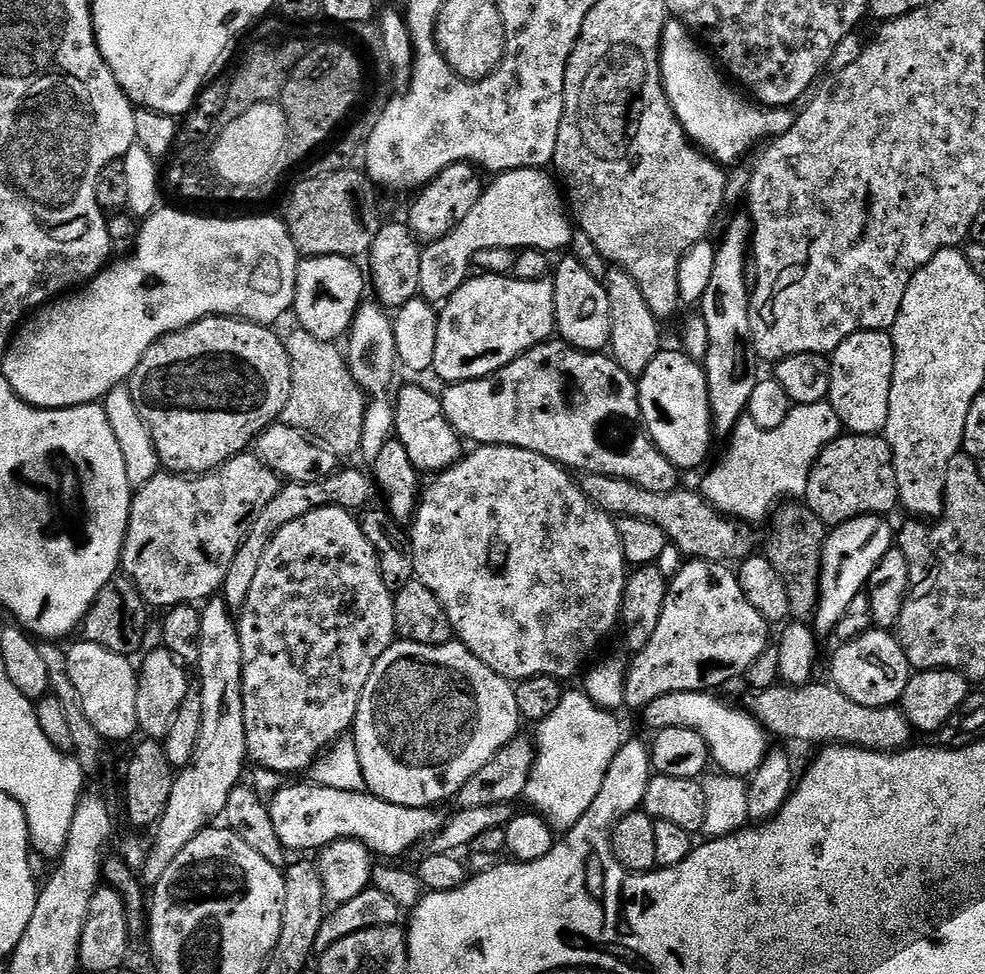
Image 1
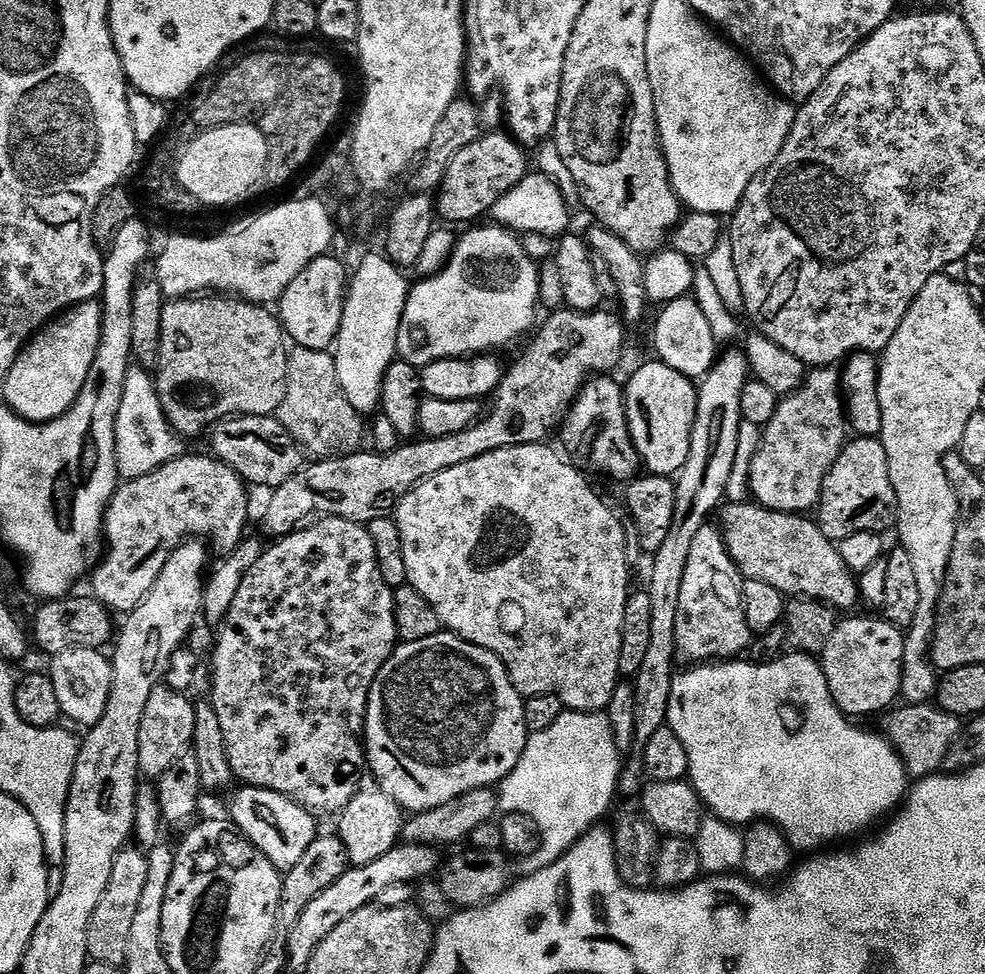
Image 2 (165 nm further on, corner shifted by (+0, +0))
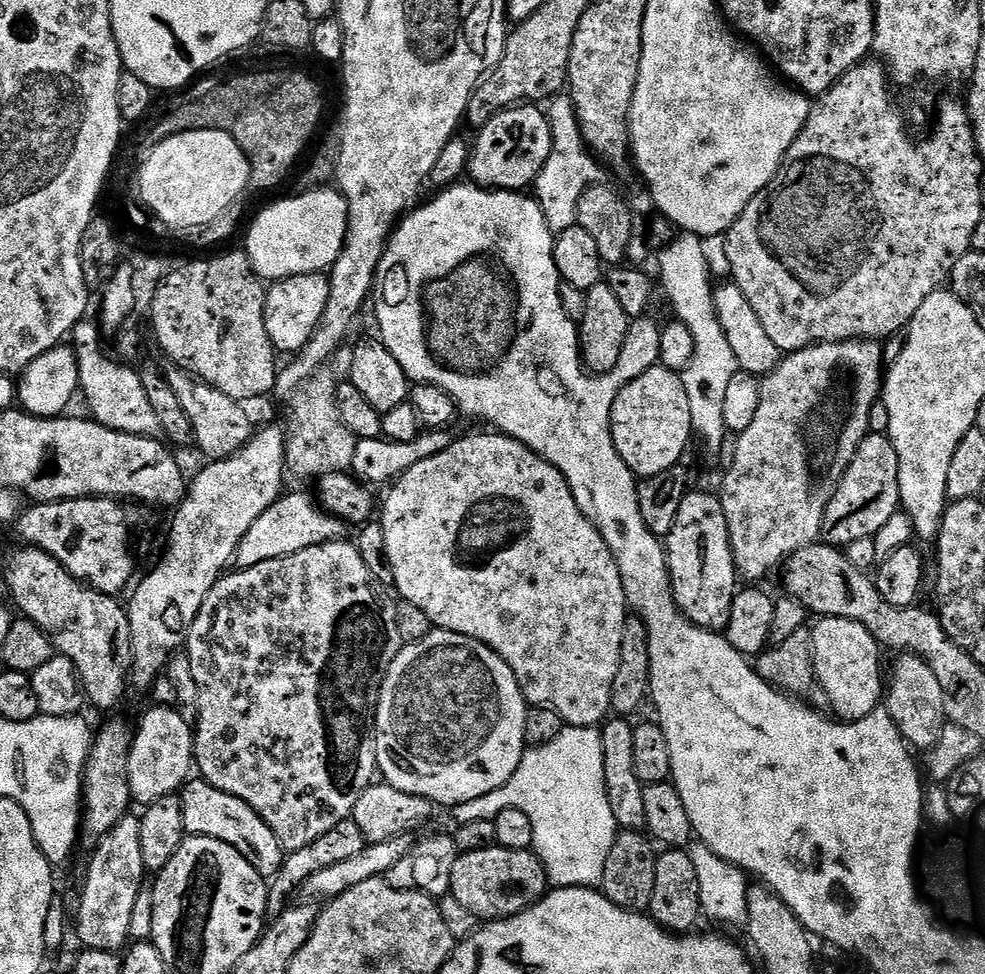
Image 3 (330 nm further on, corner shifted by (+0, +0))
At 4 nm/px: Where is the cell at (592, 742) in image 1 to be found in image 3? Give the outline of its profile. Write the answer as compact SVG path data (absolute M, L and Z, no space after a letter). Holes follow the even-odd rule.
M566 726L554 742L546 746L528 748L518 770L498 790L474 798L474 802L456 805L454 815L457 825L466 822L495 820L502 810L522 810L534 826L532 848L544 864L548 883L552 888L596 888L604 879L606 858L610 858L610 846L614 846L618 825L614 810L610 810L610 798L606 794L606 770L602 770L602 738L600 728L574 728Z

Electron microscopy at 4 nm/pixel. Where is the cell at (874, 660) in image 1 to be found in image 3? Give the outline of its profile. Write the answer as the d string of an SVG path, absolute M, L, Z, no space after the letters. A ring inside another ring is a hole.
M825 616L815 621L816 628L811 629L812 633L812 657L816 667L816 677L822 686L822 690L828 696L828 704L833 708L835 715L841 721L851 722L854 720L865 720L871 712L877 711L879 702L882 700L882 693L886 688L885 677L880 677L880 652L881 645L870 634L866 626L854 622L850 618L834 618Z

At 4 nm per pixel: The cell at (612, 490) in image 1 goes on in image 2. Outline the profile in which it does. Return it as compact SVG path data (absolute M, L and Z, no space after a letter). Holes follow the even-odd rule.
M728 502L719 509L724 546L744 580L766 582L788 598L816 600L833 609L854 604L858 584L840 557L840 549L822 534L815 519L795 512L771 512L755 502Z

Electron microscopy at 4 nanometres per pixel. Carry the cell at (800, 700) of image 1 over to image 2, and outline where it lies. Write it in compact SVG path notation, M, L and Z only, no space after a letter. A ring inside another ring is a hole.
M904 704L893 707L883 713L884 739L892 744L892 748L904 760L904 768L909 777L923 778L935 776L943 769L944 759L954 746L962 727L961 717L943 712L940 707L926 704Z

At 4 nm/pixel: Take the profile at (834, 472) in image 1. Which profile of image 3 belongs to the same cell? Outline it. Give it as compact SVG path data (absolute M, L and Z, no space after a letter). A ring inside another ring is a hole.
M869 434L858 446L834 498L830 498L830 506L824 515L823 543L847 546L858 539L875 538L878 530L882 530L901 508L898 450L894 450L887 435Z

